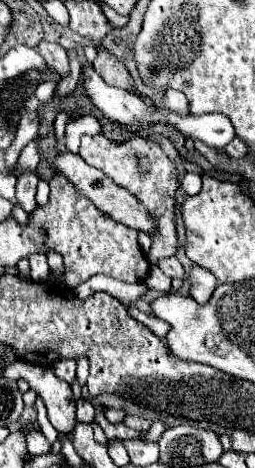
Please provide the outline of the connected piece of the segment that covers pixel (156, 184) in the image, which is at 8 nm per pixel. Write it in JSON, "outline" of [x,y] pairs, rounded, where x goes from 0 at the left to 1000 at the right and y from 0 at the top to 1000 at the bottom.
{"outline":[[[322,288],[322,318],[314,331],[329,344],[400,370],[416,370],[455,395],[502,404],[518,417],[533,417],[580,447],[604,455],[620,472],[620,494],[596,506],[596,532],[588,532],[588,558],[627,558],[643,549],[690,545],[706,519],[690,502],[690,404],[698,404],[698,365],[682,348],[659,340],[659,331],[627,318],[620,306],[573,301],[557,293],[510,297],[494,306],[439,306],[400,288]]]}

